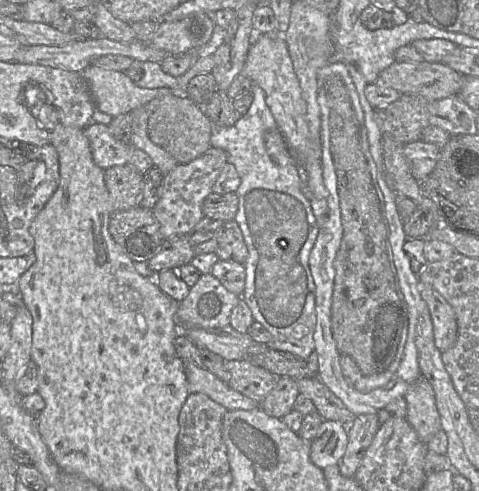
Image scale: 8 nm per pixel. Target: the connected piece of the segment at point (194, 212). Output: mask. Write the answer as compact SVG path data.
M210 147L198 158L189 163L179 163L165 175L159 200L152 209L165 240L177 235L187 235L204 218L203 202L213 193L212 188L227 164L227 153L220 148Z

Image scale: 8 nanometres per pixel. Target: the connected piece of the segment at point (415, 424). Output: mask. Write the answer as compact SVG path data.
M420 376L409 386L405 399L407 402L406 419L419 439L427 444L442 429L434 390L427 379Z

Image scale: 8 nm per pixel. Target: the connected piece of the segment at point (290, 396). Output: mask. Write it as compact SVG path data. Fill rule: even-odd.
M281 377L275 388L259 403L259 408L271 417L282 419L294 409L299 394L296 379Z

